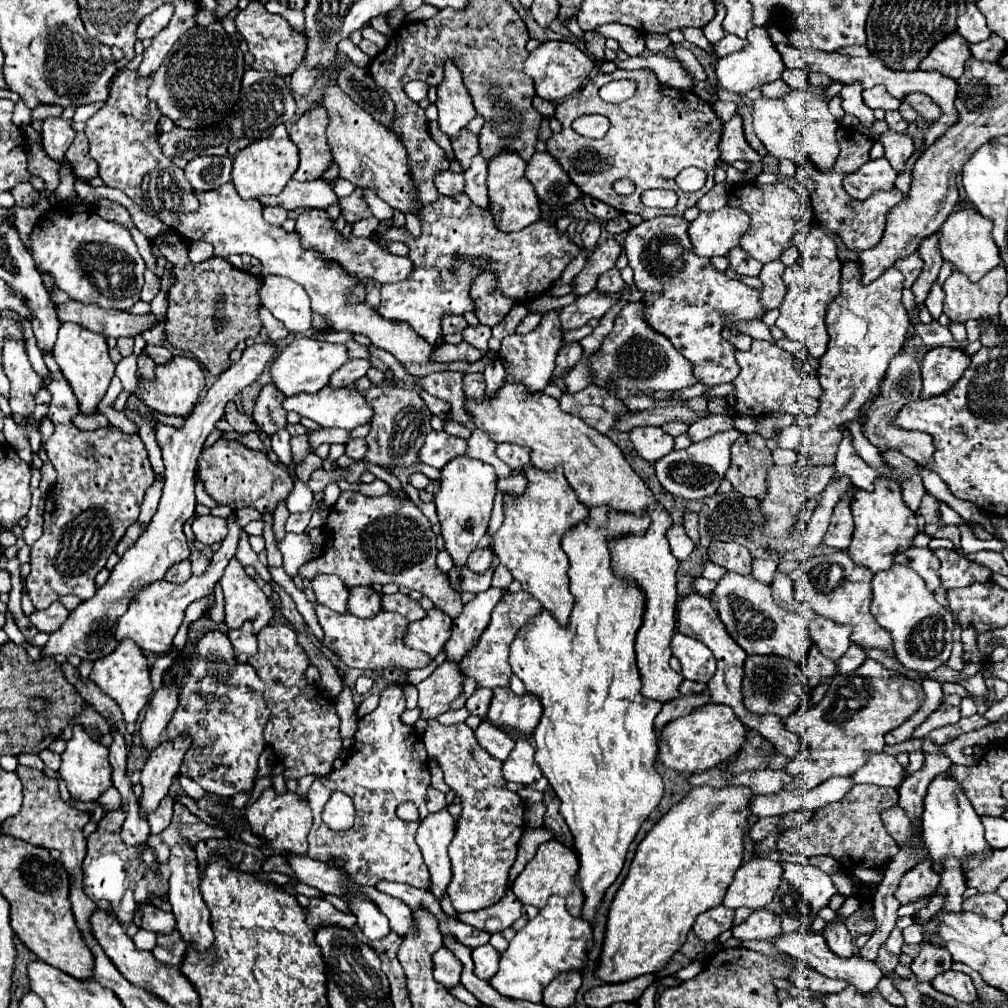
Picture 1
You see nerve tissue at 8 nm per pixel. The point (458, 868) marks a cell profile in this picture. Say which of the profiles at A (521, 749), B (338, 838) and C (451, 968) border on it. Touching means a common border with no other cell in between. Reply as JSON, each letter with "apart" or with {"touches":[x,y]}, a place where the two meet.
{"A":{"touches":[501,772]},"B":{"touches":[425,746]},"C":"apart"}

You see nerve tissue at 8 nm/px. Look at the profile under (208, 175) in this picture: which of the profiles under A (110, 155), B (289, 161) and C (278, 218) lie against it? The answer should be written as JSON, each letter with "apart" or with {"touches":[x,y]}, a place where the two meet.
{"A":{"touches":[187,180]},"B":{"touches":[231,168]},"C":"apart"}

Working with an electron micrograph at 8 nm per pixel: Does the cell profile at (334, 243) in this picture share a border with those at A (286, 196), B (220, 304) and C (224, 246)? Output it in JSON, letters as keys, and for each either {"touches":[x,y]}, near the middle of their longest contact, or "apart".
{"A":{"touches":[313,208]},"B":"apart","C":{"touches":[330,262]}}

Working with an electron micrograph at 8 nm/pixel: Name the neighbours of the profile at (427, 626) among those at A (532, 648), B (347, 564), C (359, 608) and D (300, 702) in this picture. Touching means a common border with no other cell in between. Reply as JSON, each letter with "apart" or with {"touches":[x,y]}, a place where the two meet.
{"A":"apart","B":{"touches":[444,613]},"C":"apart","D":"apart"}

